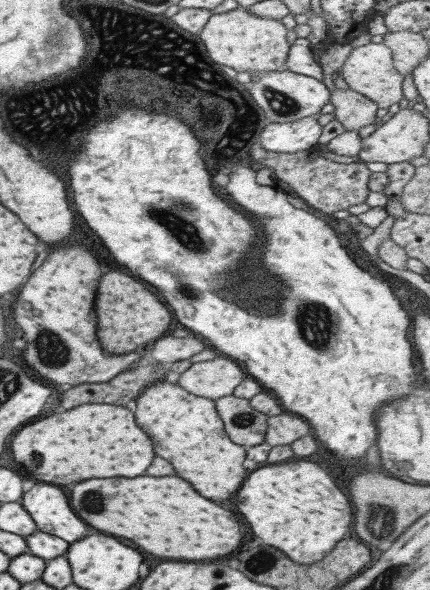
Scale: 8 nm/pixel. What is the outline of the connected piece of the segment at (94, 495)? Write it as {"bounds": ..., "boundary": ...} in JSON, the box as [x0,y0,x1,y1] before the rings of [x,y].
{"bounds":[70,476,242,560],"boundary":[[[178,476],[92,478],[70,492],[76,514],[100,532],[132,540],[142,550],[174,560],[212,560],[234,552],[242,542],[240,520],[212,500],[200,496]]]}

